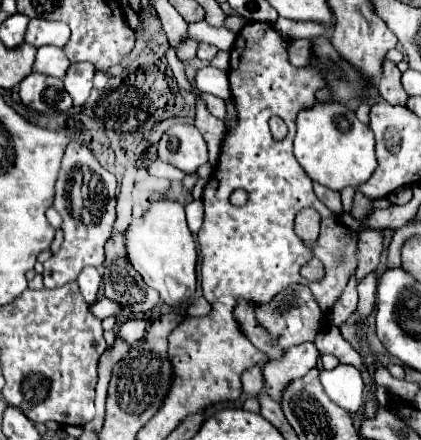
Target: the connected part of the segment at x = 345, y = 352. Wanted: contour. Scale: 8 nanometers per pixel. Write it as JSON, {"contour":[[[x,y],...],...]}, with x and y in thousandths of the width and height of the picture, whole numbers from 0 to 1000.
{"contour":[[[779,739],[770,743],[755,761],[751,761],[751,775],[746,775],[751,793],[765,798],[765,802],[784,802],[784,807],[798,807],[808,816],[808,825],[831,825],[841,834],[850,834],[860,843],[860,857],[865,866],[874,866],[874,848],[869,848],[869,834],[855,816],[855,807],[836,793],[836,784],[808,761],[808,748],[793,743],[793,739]]]}

